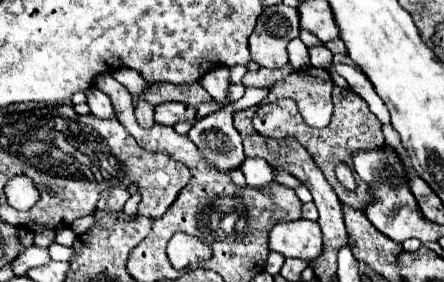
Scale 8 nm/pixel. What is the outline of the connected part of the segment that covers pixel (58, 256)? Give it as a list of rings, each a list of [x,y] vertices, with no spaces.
[[[52,243],[48,249],[50,249],[50,257],[56,259],[56,261],[72,261],[72,259],[74,259],[72,247],[64,247],[64,245]]]

